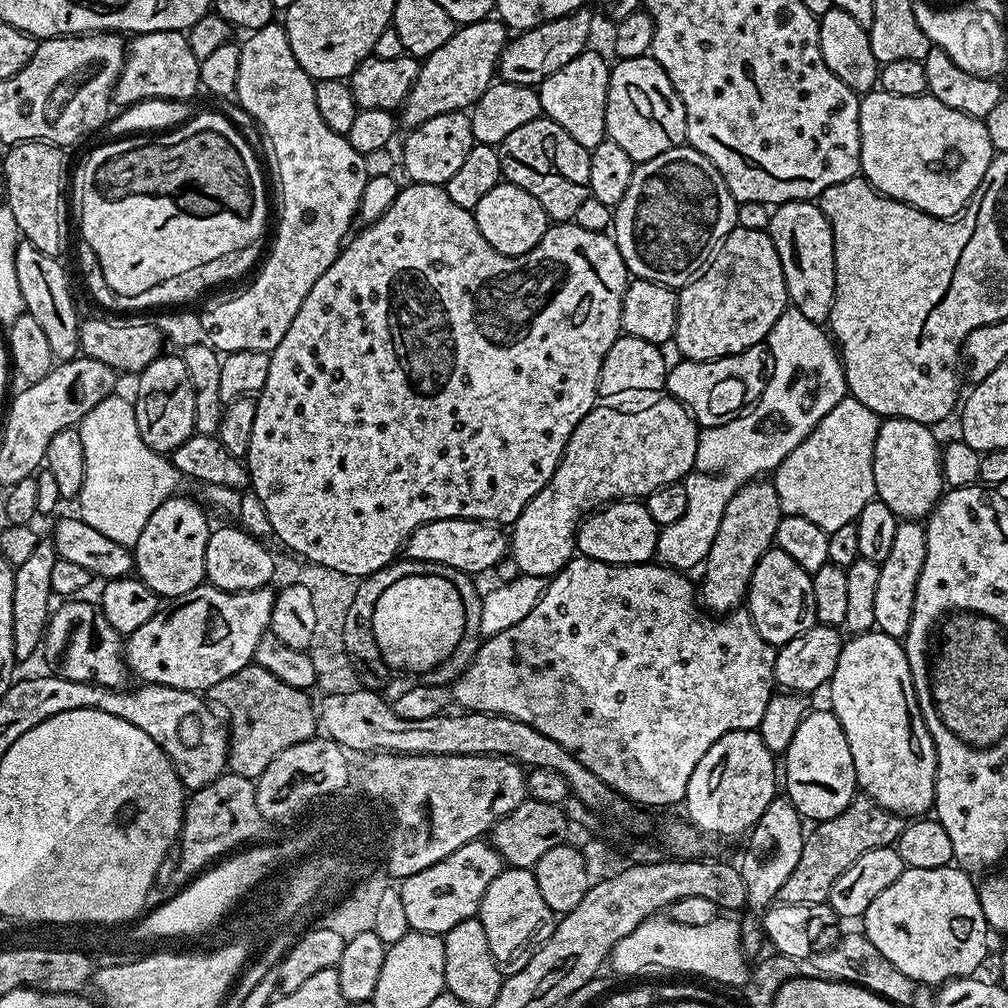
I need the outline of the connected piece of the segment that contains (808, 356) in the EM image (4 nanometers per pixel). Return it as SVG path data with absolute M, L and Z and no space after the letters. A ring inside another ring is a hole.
M786 308L777 322L774 322L766 347L774 358L774 370L770 382L766 382L766 390L762 390L751 408L741 412L730 422L701 431L694 466L682 481L686 486L686 514L682 514L678 522L670 522L660 528L655 559L663 567L677 570L699 569L710 554L710 546L714 546L714 534L718 534L718 522L722 522L726 502L730 502L736 491L749 480L775 473L790 452L822 422L822 418L849 395L843 361L835 343L821 325L803 317L797 308Z

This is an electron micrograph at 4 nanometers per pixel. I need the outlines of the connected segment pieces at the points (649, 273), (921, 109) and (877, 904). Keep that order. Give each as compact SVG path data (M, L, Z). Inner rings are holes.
M681 146L637 163L632 169L630 186L614 208L614 239L629 273L637 280L649 280L679 290L704 271L716 255L720 243L737 227L736 201L720 171L691 146Z
M873 90L860 101L860 172L884 196L914 206L931 216L956 218L968 207L990 166L994 149L983 119L950 110L930 94L902 98Z
M959 866L938 870L905 868L897 880L890 882L890 886L870 902L862 917L862 932L883 957L918 983L941 986L948 980L975 977L988 956L990 929L982 914L977 881L972 880L975 879Z

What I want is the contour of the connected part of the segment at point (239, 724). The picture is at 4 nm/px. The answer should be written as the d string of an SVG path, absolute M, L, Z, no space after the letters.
M255 662L238 670L238 674L230 674L230 678L218 682L218 686L210 689L210 696L217 705L220 703L228 711L226 724L230 729L230 735L227 771L247 780L253 782L259 780L260 775L266 770L266 766L270 766L270 762L274 762L274 758L278 758L278 754L282 754L282 750L290 750L290 746L311 740L317 735L318 708L314 700L312 704L311 698L308 697L311 695L303 688L286 686L286 682L282 682L277 676L270 674L270 670L258 666Z

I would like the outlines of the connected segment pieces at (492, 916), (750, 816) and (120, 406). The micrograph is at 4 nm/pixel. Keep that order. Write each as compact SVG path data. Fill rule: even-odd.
M505 867L503 872L486 886L486 892L480 903L478 918L482 922L482 930L486 930L486 942L490 942L490 954L494 954L494 962L500 967L504 976L513 976L521 972L534 958L550 934L556 929L557 913L542 902L542 894L538 891L536 874L530 868Z
M759 731L731 732L718 738L702 754L702 762L694 766L694 774L690 774L684 795L688 804L687 819L709 837L744 836L778 796L778 764L772 760L775 760L774 753L762 742Z
M119 394L107 396L80 419L78 427L82 450L86 450L86 478L78 497L78 515L113 542L135 546L150 514L177 495L182 474L167 455L150 450L142 442L131 399L123 400Z

